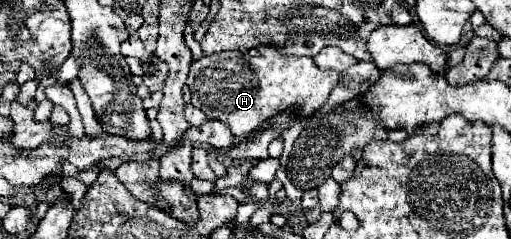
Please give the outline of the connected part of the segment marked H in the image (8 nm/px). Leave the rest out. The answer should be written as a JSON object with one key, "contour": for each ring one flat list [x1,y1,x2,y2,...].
{"contour":[[263,45,259,47,259,55,221,51,201,57,191,63,187,87,191,91,191,105,203,109,211,119,223,119,223,123,229,123,233,135,247,135,265,119,271,119,275,113,293,105,299,105,307,115,319,111,339,81,339,71,319,71,311,57,283,55,279,47]]}

